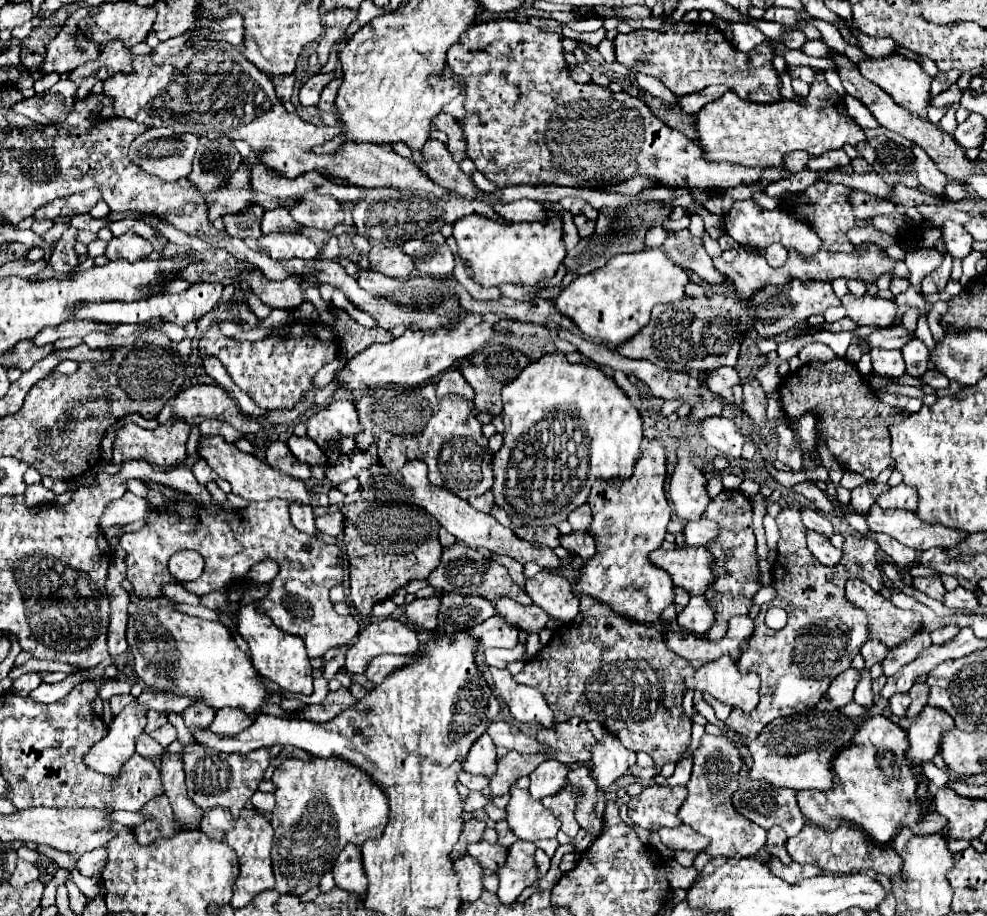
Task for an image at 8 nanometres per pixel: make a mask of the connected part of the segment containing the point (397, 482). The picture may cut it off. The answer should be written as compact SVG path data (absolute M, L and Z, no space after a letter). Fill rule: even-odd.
M423 460L407 462L407 466L403 466L403 470L399 470L399 472L389 472L383 464L375 462L369 468L363 468L359 472L357 480L359 480L361 488L371 490L377 500L411 502L411 504L427 510L431 516L435 516L439 520L441 526L447 528L447 532L451 532L457 538L457 542L461 542L469 548L487 548L489 552L511 556L521 564L537 562L543 568L557 568L561 564L561 560L553 554L551 548L541 546L541 544L531 544L531 542L525 542L525 540L517 538L511 528L501 526L493 516L475 510L471 504L467 504L467 500L459 498L457 494L453 494L449 490L443 490L439 486L433 486L427 478L427 464Z

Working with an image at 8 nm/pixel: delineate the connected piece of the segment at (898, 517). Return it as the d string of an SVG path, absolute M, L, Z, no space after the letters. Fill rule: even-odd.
M877 504L871 506L867 522L873 532L885 532L917 552L937 546L955 546L955 542L963 542L963 538L967 538L967 534L959 530L947 530L947 526L927 526L917 512L881 510Z

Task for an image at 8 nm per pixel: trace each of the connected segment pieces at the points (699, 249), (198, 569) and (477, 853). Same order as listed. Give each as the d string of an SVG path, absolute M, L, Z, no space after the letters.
M689 232L675 234L671 238L671 244L665 244L663 250L671 260L675 260L675 264L685 270L691 270L709 284L725 284L725 280L729 280L727 274L713 268L713 260L705 252L701 240L691 236Z
M179 552L169 560L169 572L181 582L197 580L203 572L203 558L197 552Z
M485 840L481 842L473 842L469 844L469 856L477 858L485 870L485 874L495 874L499 870L499 866L505 864L507 860L507 848L501 844L489 844Z

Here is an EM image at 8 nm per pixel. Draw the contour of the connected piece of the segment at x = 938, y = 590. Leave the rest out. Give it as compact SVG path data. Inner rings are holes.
M925 576L925 578L913 578L913 586L925 594L929 594L931 598L943 600L945 596L945 588L939 580L939 576Z

